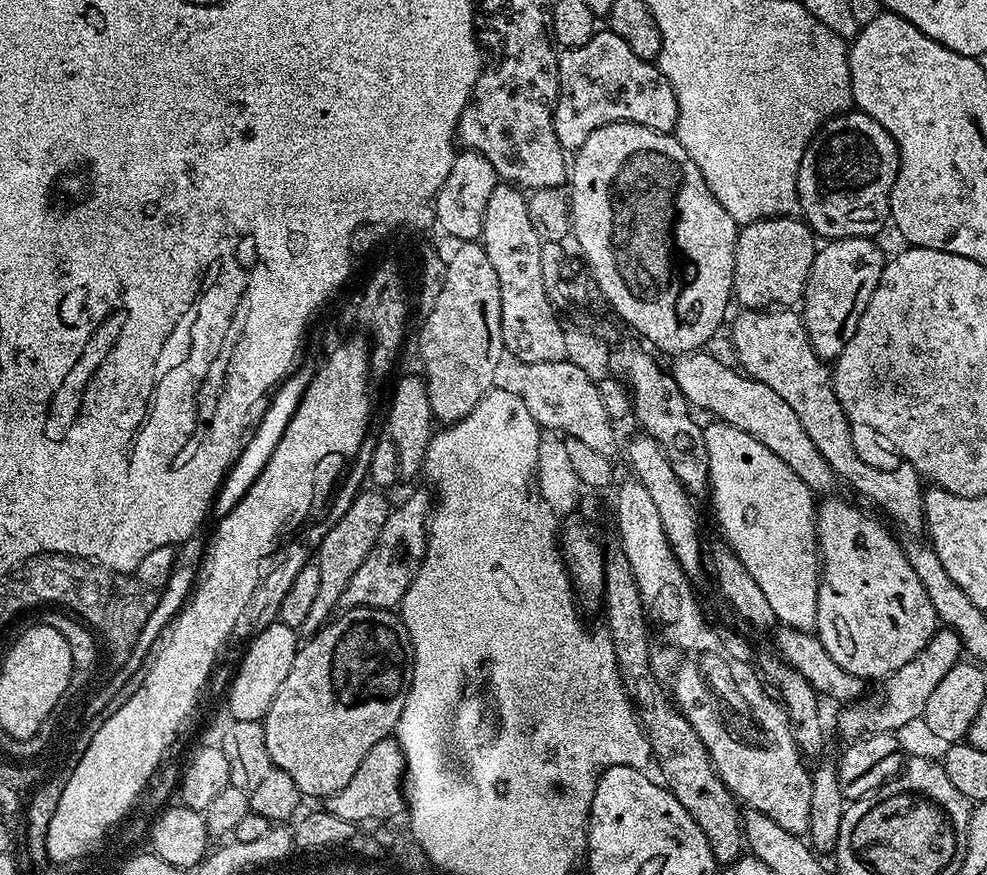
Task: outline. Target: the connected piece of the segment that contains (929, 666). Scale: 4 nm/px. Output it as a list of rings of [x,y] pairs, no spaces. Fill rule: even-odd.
[[[947,626],[937,627],[935,634],[922,646],[920,653],[906,666],[902,666],[891,676],[883,681],[884,700],[861,699],[859,702],[849,703],[840,712],[836,724],[840,727],[840,732],[848,738],[863,738],[869,734],[877,732],[887,732],[889,734],[899,733],[899,728],[904,728],[907,724],[912,724],[923,717],[926,710],[926,702],[930,699],[930,693],[946,678],[946,674],[961,663],[964,652],[964,642],[960,635]]]

